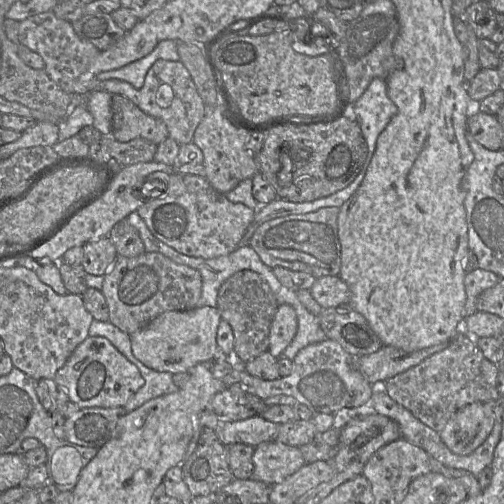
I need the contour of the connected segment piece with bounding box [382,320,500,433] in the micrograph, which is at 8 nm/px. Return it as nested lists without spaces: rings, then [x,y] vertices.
[[[465,320],[458,325],[458,335],[444,350],[434,353],[416,366],[399,373],[382,384],[382,389],[422,423],[438,433],[450,417],[465,405],[479,401],[496,401],[498,366],[485,358],[476,341],[467,334]]]

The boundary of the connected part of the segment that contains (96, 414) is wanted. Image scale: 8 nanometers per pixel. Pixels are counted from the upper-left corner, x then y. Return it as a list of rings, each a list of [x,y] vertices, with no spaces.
[[[124,407],[80,409],[66,418],[65,440],[99,449],[110,439],[118,420],[126,413]]]

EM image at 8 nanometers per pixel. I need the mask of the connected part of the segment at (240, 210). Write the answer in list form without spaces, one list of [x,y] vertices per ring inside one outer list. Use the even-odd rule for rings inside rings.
[[[155,172],[147,182],[158,182],[158,185],[153,194],[144,198],[147,202],[137,209],[138,214],[158,240],[190,257],[212,259],[232,253],[240,245],[255,215],[255,210],[246,205],[229,201],[205,177]]]

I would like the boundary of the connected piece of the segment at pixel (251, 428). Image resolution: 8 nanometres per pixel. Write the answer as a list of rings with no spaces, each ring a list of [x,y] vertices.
[[[213,413],[210,414],[210,421],[206,423],[225,446],[243,443],[253,447],[274,440],[279,425],[281,424],[268,421],[260,415],[237,421],[221,419]]]

